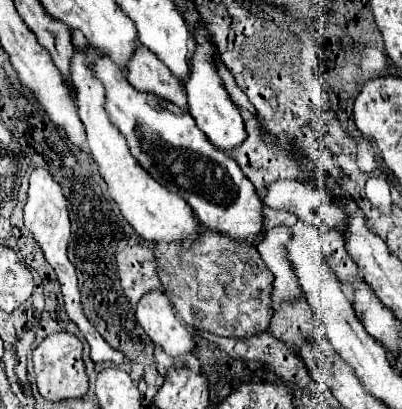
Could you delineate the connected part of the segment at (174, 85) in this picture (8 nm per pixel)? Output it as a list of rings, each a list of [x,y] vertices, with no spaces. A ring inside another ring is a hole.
[[[138,44],[134,58],[128,66],[128,82],[142,92],[154,92],[156,96],[174,102],[184,112],[188,112],[186,86],[172,74],[172,70],[162,64],[146,46]]]

